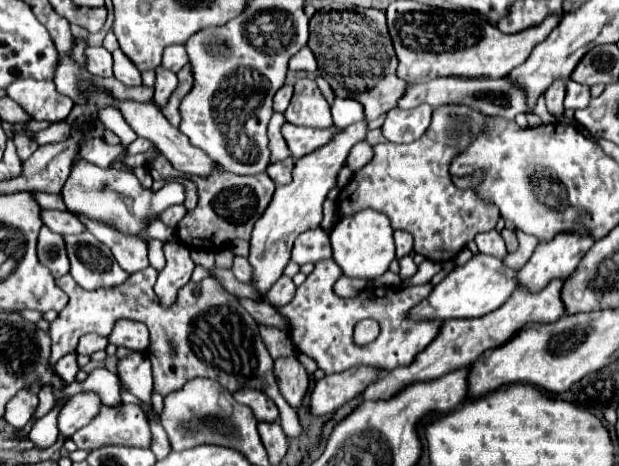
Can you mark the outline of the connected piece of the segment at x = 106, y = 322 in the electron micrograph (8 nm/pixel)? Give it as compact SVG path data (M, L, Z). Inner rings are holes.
M151 266L131 274L119 286L97 290L81 288L69 274L57 278L57 286L69 296L69 304L59 312L47 330L51 338L49 366L53 368L59 358L75 352L83 334L95 332L109 338L117 320L137 320L143 322L151 332L151 350L147 356L153 364L153 392L165 398L167 394L181 390L183 384L193 378L215 380L231 394L241 386L261 390L279 408L279 424L287 438L299 438L303 428L299 424L297 412L287 406L285 398L279 394L279 386L273 374L273 358L261 342L255 320L247 310L243 310L237 298L225 292L217 280L207 276L199 284L189 282L183 286L175 304L161 306L157 294L153 292L155 280L157 272Z

